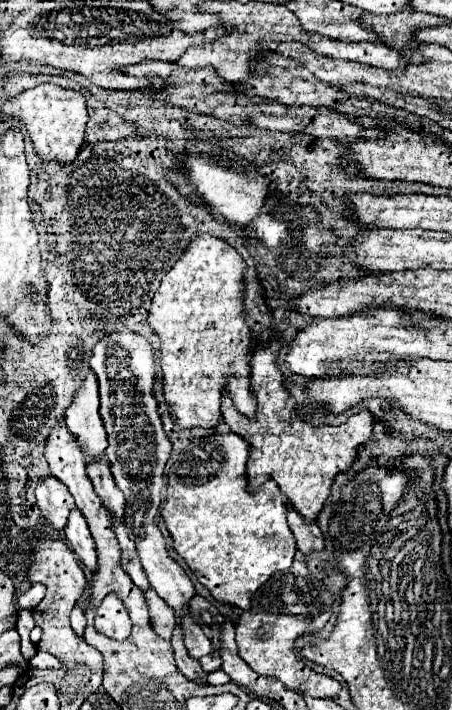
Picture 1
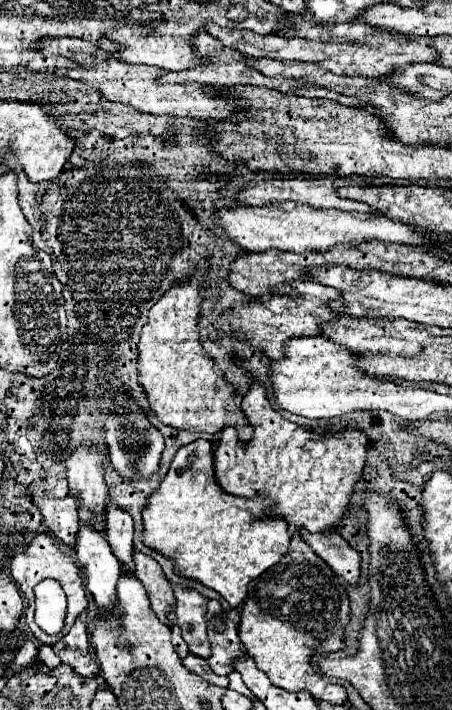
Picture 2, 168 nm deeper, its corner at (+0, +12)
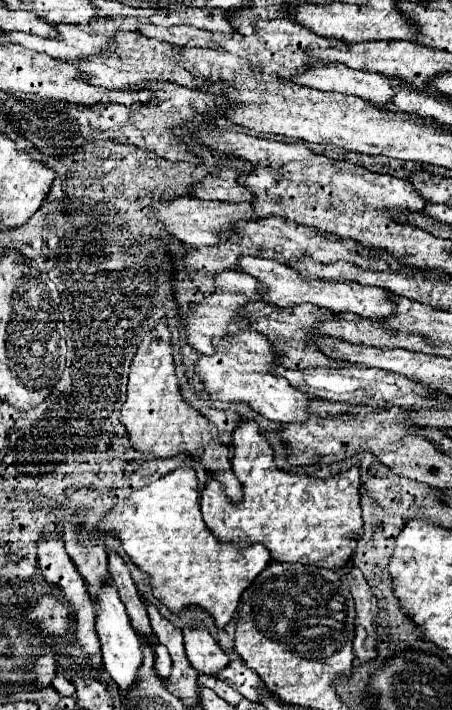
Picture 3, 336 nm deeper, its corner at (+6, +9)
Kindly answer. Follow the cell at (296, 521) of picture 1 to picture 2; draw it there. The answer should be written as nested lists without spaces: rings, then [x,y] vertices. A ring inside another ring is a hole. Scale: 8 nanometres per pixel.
[[[300,532],[300,538],[318,556],[322,556],[322,560],[326,560],[326,564],[350,586],[356,586],[360,582],[360,554],[354,548],[350,548],[350,544],[338,532],[328,534]]]

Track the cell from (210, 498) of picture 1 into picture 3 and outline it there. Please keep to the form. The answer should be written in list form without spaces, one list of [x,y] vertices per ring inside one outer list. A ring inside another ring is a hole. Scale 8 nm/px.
[[[188,465],[134,491],[98,521],[98,529],[118,533],[128,557],[150,575],[158,601],[176,613],[188,605],[200,605],[212,613],[218,627],[232,619],[242,591],[270,563],[270,551],[260,543],[240,549],[238,543],[216,541],[202,521],[198,479]]]

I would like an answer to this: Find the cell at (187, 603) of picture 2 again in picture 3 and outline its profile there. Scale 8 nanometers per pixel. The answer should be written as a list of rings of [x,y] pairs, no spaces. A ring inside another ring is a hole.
[[[202,621],[192,623],[188,629],[182,629],[182,633],[184,633],[186,657],[190,659],[192,667],[198,673],[216,675],[222,667],[228,665],[226,653],[214,641],[214,637],[208,633],[208,629],[204,629]]]

